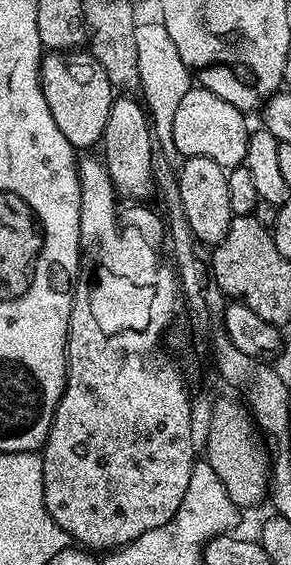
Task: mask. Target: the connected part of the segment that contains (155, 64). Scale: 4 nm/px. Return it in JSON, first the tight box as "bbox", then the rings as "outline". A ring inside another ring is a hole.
{"bbox":[134,21,192,135],"outline":[[[160,21],[142,23],[134,26],[136,33],[137,66],[140,70],[140,97],[150,119],[153,130],[168,135],[172,131],[172,119],[176,107],[192,87],[191,68],[184,63],[172,42],[172,37]],[[142,93],[142,94],[141,94]]]}

